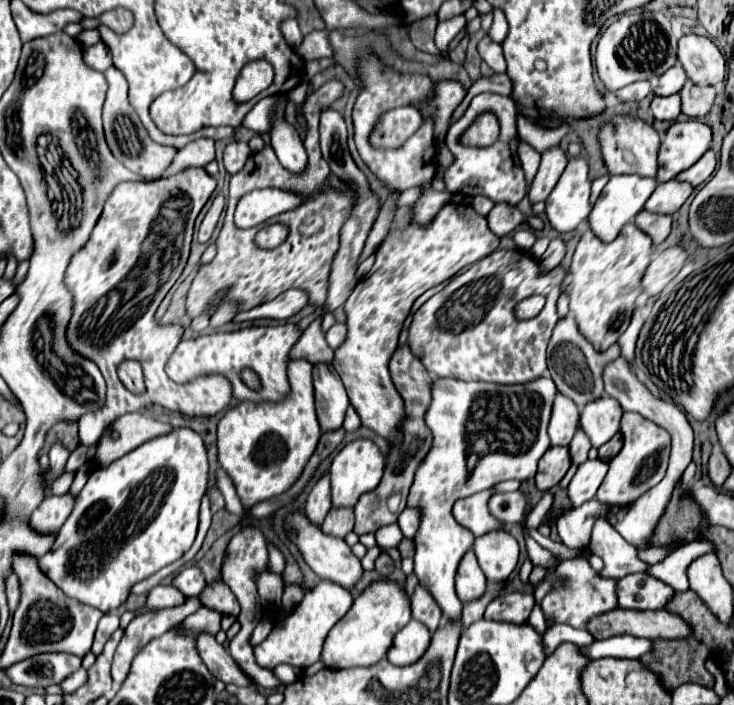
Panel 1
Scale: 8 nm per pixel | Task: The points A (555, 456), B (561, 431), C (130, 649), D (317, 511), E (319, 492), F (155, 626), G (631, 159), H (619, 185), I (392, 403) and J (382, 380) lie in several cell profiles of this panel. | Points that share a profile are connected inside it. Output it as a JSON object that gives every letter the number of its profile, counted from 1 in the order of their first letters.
{"A":1,"B":2,"C":3,"D":4,"E":4,"F":3,"G":5,"H":6,"I":7,"J":7}

